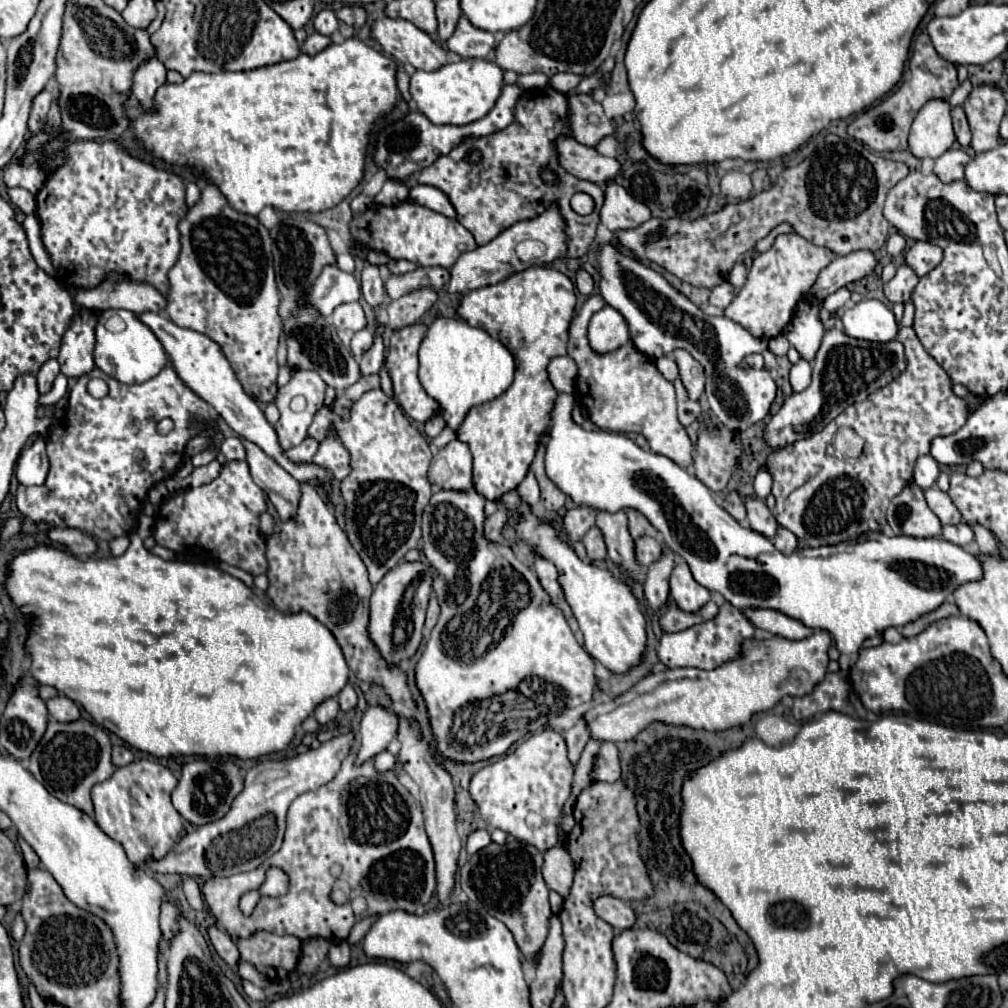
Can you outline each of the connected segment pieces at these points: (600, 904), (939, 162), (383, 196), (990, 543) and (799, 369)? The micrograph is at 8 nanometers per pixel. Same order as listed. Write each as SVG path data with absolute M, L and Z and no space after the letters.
M600 896L600 898L594 902L594 910L596 910L596 914L598 914L604 922L608 922L610 926L614 926L616 930L632 928L634 922L636 922L634 910L632 910L626 902L618 900L618 898L614 898L614 896Z
M950 148L950 150L946 150L942 156L936 158L934 174L936 174L942 182L962 180L962 178L964 178L964 168L966 168L968 162L970 162L970 156L968 156L964 150Z
M386 180L386 184L382 186L382 190L376 194L374 202L382 204L382 206L394 206L394 202L404 202L408 198L408 186L404 182L394 182L394 180Z
M974 524L972 532L974 532L974 536L976 536L974 540L976 540L976 544L982 552L986 552L986 554L998 552L998 542L996 542L996 538L992 536L992 532L988 528L984 528L982 524Z
M800 360L790 370L790 384L794 392L802 392L810 384L810 364L806 360Z

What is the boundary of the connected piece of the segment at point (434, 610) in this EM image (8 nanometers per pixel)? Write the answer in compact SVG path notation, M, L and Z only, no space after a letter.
M432 594L430 604L428 604L428 612L426 612L426 624L424 624L428 630L432 630L432 628L436 626L438 614L440 614L440 606L438 606L438 602L436 602L436 596Z

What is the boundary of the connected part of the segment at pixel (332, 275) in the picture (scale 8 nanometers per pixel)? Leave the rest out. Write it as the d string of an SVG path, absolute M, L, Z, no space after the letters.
M326 266L308 292L308 302L330 316L338 304L356 302L360 298L360 284L354 274L342 272L338 266Z

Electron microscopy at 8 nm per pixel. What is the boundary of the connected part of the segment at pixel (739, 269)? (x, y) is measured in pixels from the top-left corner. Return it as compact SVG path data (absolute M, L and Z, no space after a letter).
M736 262L734 268L728 274L728 282L734 284L736 290L740 290L742 284L744 284L744 280L746 280L746 266L744 266L744 262Z

